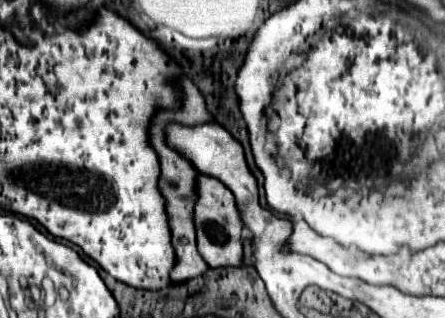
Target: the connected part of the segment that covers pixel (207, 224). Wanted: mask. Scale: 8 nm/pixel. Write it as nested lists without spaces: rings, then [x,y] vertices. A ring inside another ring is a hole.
[[[197,174],[195,184],[197,184],[197,200],[193,208],[193,222],[197,230],[197,250],[201,258],[211,268],[239,266],[243,258],[243,244],[241,244],[243,224],[231,190],[225,184],[221,184],[217,178],[211,178],[207,174]]]

